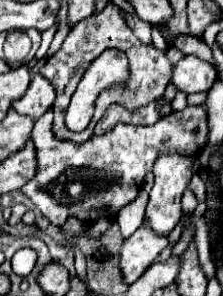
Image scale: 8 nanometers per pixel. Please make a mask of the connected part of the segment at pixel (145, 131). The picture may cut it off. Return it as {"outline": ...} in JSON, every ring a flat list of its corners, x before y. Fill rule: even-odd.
{"outline":[[185,107,183,111,175,111,145,127,119,123,113,131,101,137,93,135,81,145,55,139,51,123,51,109,35,121,31,141,37,151,37,175,19,189,51,225,63,225,69,215,87,223,93,223,99,217,115,217,123,205,137,197,143,177,153,171,153,163,159,155,179,153,197,157,207,143,207,117,203,107]]}

